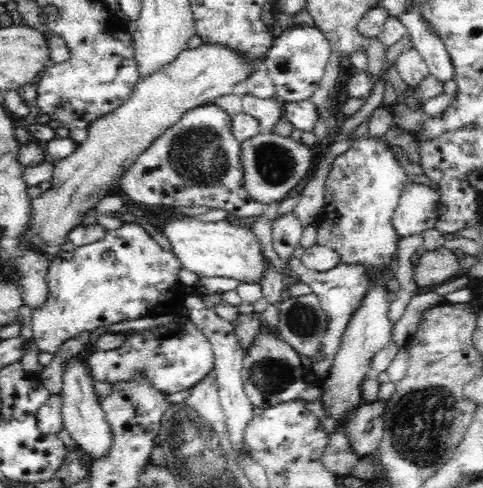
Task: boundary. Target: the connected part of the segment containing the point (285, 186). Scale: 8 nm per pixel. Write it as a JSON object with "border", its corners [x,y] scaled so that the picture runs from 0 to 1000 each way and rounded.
{"border":[[[536,270],[530,279],[499,291],[497,330],[505,346],[505,385],[526,412],[547,420],[586,412],[615,391],[638,367],[652,338],[652,322],[636,297],[602,281]]]}

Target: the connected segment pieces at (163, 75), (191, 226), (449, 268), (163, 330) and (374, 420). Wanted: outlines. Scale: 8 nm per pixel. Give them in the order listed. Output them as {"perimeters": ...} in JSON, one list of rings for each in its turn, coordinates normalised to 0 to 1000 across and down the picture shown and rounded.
{"perimeters":[[[[418,88],[406,98],[377,100],[356,127],[304,158],[288,158],[269,201],[238,227],[193,246],[180,262],[178,287],[145,320],[114,332],[108,381],[64,408],[56,500],[95,520],[110,539],[128,502],[141,496],[145,471],[172,459],[174,441],[195,428],[207,408],[238,395],[248,363],[327,279],[366,252],[383,230],[480,191],[484,174],[534,143],[551,119],[547,113],[513,129],[493,105],[468,92]]],[[[393,445],[356,447],[325,465],[352,498],[360,523],[377,547],[412,568],[480,570],[493,580],[536,582],[545,574],[557,541],[522,467],[493,465],[468,451],[458,455],[408,455]]],[[[915,504],[899,514],[872,514],[872,523],[865,543],[857,545],[857,576],[865,590],[915,584],[963,559],[946,514]]],[[[366,645],[356,660],[323,674],[273,682],[240,717],[201,717],[176,734],[186,770],[203,783],[269,783],[292,766],[327,803],[360,807],[398,795],[445,754],[445,727],[418,674],[389,648]]],[[[799,822],[754,824],[716,867],[716,895],[725,900],[729,924],[743,936],[774,928],[785,918],[797,885],[797,830]]]]}

